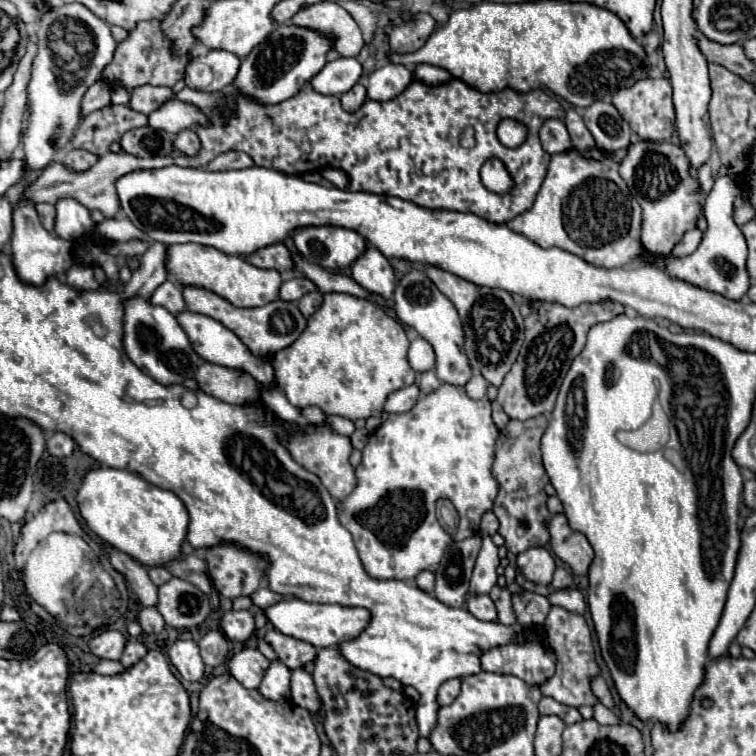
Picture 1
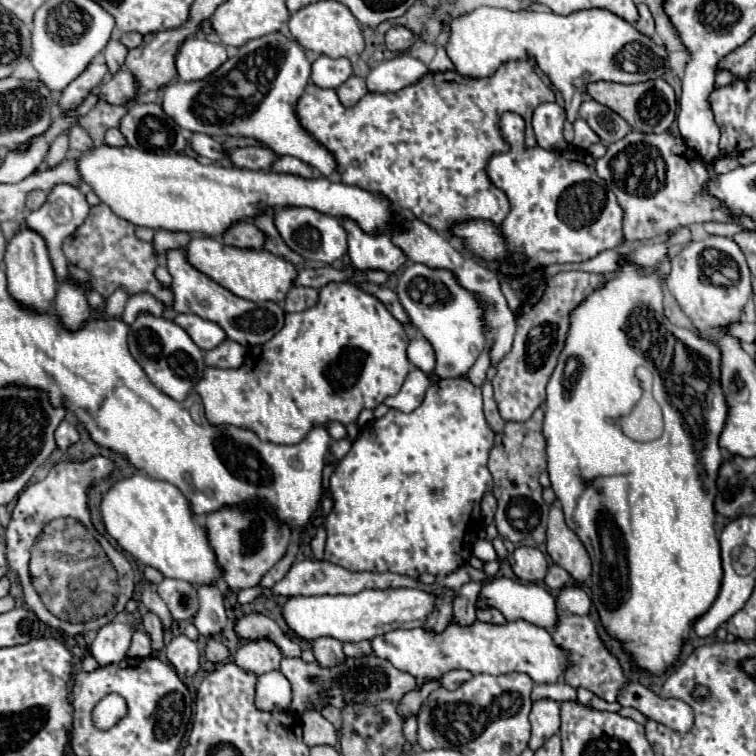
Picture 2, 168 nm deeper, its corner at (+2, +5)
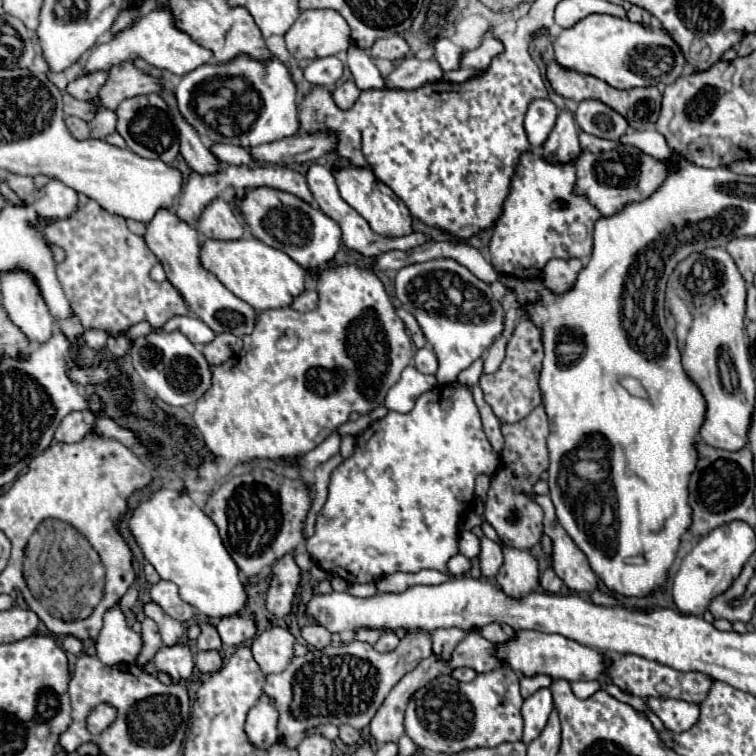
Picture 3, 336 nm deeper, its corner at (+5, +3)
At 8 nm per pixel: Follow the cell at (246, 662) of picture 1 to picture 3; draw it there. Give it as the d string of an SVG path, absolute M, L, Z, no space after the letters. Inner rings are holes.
M269 628L253 640L251 654L261 672L267 676L281 672L289 664L293 658L293 644L295 638L285 628Z

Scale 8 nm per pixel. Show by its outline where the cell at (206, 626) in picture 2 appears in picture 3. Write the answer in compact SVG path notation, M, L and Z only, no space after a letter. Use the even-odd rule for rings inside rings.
M201 622L201 634L197 638L197 648L199 650L221 650L221 638L219 632L213 624L209 622Z

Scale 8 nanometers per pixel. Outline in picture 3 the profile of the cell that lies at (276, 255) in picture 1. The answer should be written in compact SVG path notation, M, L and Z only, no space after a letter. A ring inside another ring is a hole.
M221 198L213 200L205 208L197 226L211 240L239 240L243 238L243 232L245 232L245 226L233 214L233 208L229 206L229 202Z

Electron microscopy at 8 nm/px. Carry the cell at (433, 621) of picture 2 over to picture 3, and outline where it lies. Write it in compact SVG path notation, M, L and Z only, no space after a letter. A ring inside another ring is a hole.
M407 632L405 638L401 640L401 644L397 646L397 650L393 652L377 652L373 650L371 644L365 642L351 642L351 644L343 644L343 646L327 646L323 650L311 650L301 658L293 658L289 662L289 666L279 672L279 674L269 674L263 692L269 694L279 710L279 738L283 738L283 742L291 748L297 748L299 742L305 736L305 730L311 726L319 726L319 724L349 724L357 730L363 730L369 726L369 720L375 716L377 708L383 704L385 696L389 694L389 690L405 676L409 674L413 668L417 668L417 664L425 658L429 658L433 654L431 650L431 632Z

